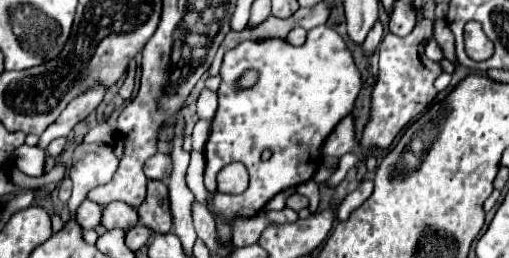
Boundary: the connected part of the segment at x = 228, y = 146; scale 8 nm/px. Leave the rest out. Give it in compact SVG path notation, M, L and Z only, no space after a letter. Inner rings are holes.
M325 24L309 30L307 42L299 48L291 46L287 40L263 40L263 42L241 42L237 48L229 50L221 66L219 108L213 118L209 140L205 144L205 186L213 194L213 208L227 218L255 216L281 190L311 180L321 162L323 140L337 126L337 122L353 110L359 90L361 90L361 74L353 62L351 52L347 50L343 38ZM247 68L259 70L259 80L253 88L237 92L233 82ZM263 150L271 150L271 158L267 162L261 160ZM231 162L243 162L249 170L249 188L239 196L223 194L217 190L217 172Z

